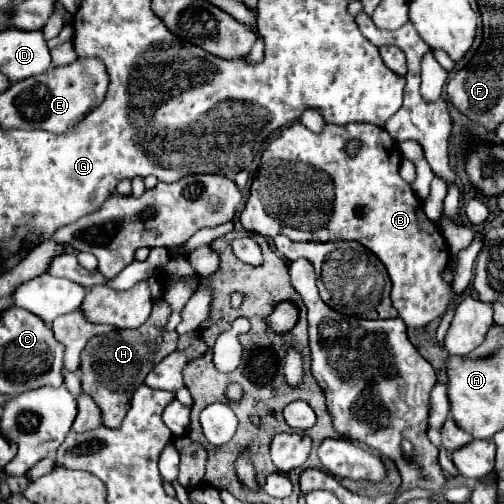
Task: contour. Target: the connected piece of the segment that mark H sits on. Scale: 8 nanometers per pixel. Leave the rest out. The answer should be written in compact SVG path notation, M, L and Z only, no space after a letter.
M155 300L153 302L153 312L147 318L147 322L139 328L133 330L113 330L109 334L95 336L87 342L85 350L81 352L81 388L87 392L95 404L101 408L103 414L103 424L109 428L117 428L127 414L127 408L131 404L131 396L135 388L139 388L149 374L149 370L155 366L155 362L161 362L167 354L171 354L177 348L179 334L177 332L167 332L163 334L163 342L157 346L153 352L149 346L155 342L159 336L163 324L171 316L171 306L165 300Z

